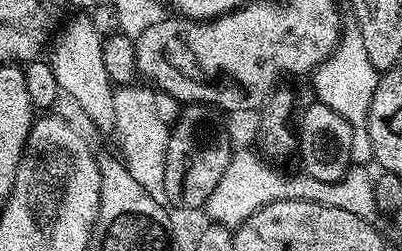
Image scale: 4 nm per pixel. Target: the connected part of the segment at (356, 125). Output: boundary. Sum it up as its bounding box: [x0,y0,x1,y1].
[312,23,380,166]

